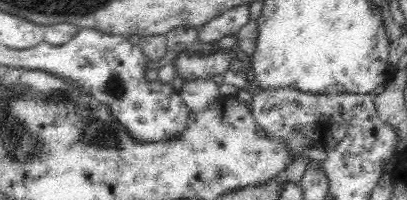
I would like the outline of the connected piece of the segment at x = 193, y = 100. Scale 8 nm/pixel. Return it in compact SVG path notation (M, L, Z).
M211 79L185 81L177 93L190 113L203 112L212 102L220 99L219 87Z

